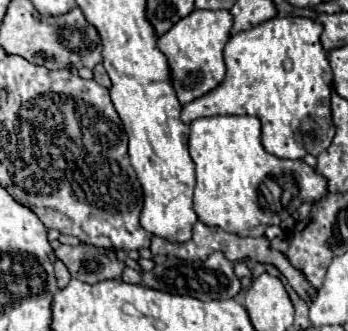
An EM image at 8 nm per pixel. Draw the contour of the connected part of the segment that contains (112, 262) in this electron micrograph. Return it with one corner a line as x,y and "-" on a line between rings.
59,245
55,251
57,259
65,263
71,277
85,283
99,283
105,279
119,279
127,267
117,259
115,249
93,247
93,245

